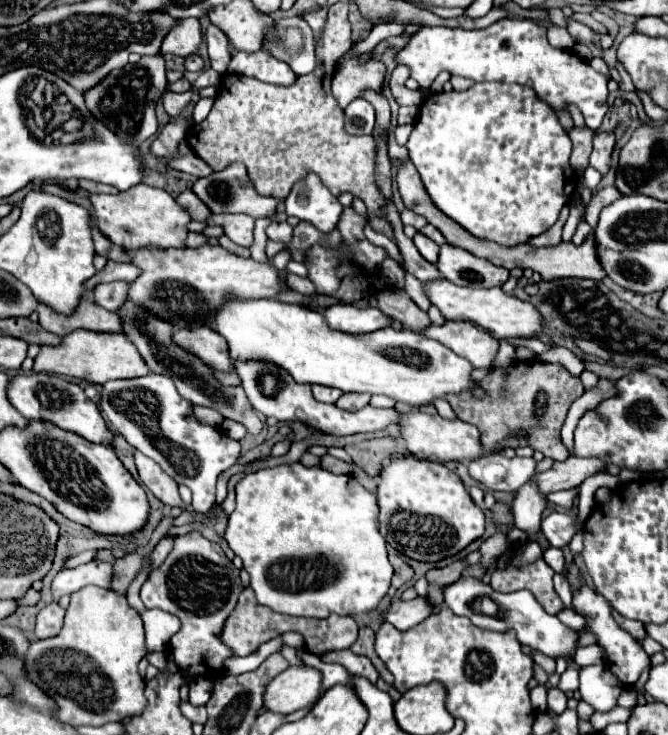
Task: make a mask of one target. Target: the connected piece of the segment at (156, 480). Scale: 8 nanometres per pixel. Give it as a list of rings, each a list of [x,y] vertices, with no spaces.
[[[138,451],[134,453],[134,461],[136,461],[140,481],[154,493],[156,499],[160,499],[164,505],[188,510],[188,507],[180,499],[178,483],[174,483],[174,479],[168,477],[156,461],[150,461],[150,457],[146,457]]]

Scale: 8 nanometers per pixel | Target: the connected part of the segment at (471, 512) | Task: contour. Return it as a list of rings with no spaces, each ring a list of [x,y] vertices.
[[[394,457],[380,473],[378,485],[378,527],[382,537],[390,547],[398,553],[416,559],[416,561],[442,561],[458,551],[466,549],[472,541],[484,535],[484,511],[472,501],[468,491],[464,489],[460,477],[448,467],[432,461],[420,461],[412,457]]]

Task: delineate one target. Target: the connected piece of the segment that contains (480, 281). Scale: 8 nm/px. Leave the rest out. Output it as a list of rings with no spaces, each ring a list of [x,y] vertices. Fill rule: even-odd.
[[[442,245],[436,267],[444,279],[462,287],[500,287],[510,277],[508,269],[490,265],[488,261],[474,257],[464,249],[454,249],[452,245]]]

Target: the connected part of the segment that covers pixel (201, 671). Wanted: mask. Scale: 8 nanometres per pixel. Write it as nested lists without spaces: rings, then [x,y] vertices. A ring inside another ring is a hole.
[[[186,533],[174,539],[174,549],[166,561],[150,573],[140,589],[140,599],[146,609],[162,609],[182,621],[180,631],[170,639],[170,651],[176,665],[192,677],[220,679],[224,675],[224,661],[234,657],[222,645],[218,633],[232,613],[242,591],[240,573],[228,561],[218,543],[204,539],[200,533]]]

